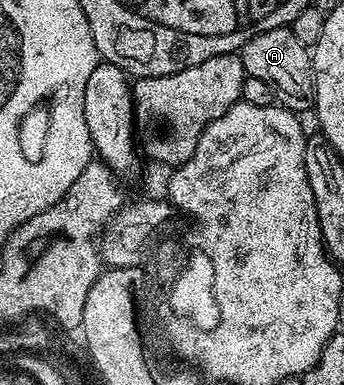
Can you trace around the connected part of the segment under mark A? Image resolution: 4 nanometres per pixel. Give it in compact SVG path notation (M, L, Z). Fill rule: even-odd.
M291 27L266 30L238 50L245 76L262 78L276 91L277 101L297 114L311 113L316 107L316 71L312 68L312 52L298 38Z

